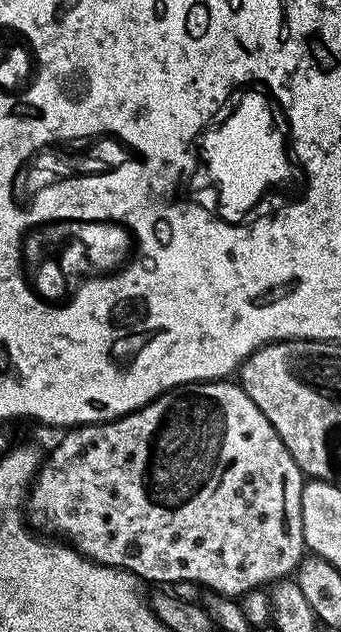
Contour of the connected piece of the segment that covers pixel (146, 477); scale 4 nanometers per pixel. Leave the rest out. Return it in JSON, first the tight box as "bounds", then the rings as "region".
{"bounds":[26,382,306,597],"region":[[[235,382],[187,383],[162,393],[154,401],[131,411],[129,415],[112,419],[108,423],[74,427],[61,435],[64,436],[61,437],[60,444],[49,455],[47,452],[32,481],[26,496],[26,522],[31,530],[63,541],[86,559],[129,571],[145,584],[171,585],[178,581],[192,581],[217,595],[242,597],[247,591],[255,591],[291,576],[306,555],[302,533],[302,489],[306,476],[294,457],[290,457],[290,449],[286,449],[282,437],[278,437],[274,425],[266,421],[262,409],[258,409],[258,405],[254,405],[254,401],[250,401],[247,393]]]}

